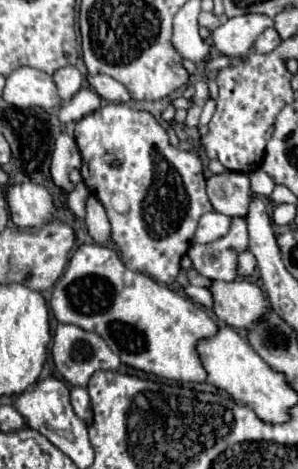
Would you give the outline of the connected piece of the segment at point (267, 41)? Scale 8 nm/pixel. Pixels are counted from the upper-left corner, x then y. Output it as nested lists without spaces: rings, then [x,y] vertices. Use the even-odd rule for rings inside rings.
[[[266,28],[258,38],[256,38],[256,42],[254,42],[254,48],[256,48],[256,52],[260,52],[260,54],[268,54],[268,52],[272,52],[272,50],[276,50],[278,46],[280,46],[280,36],[278,36],[278,32],[274,30],[274,28]]]

